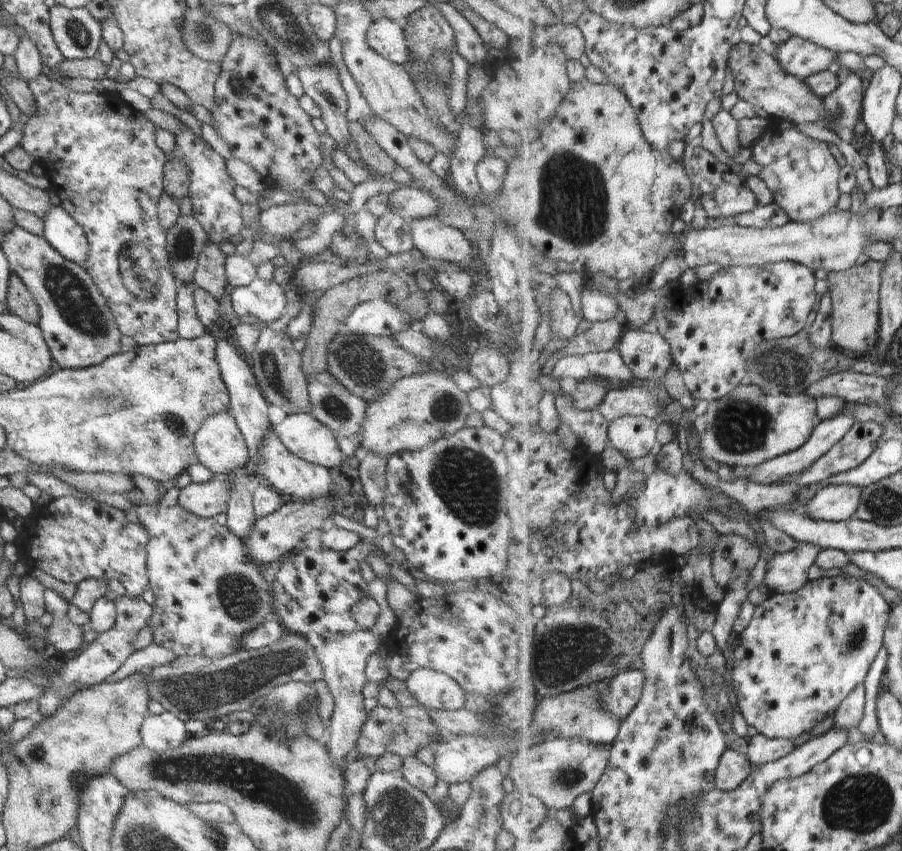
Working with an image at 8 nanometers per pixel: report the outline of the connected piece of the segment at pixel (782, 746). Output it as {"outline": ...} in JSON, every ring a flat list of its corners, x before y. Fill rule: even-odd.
{"outline":[[760,732,751,739,749,744,748,755,756,768,780,760,797,748,794,739,771,739]]}

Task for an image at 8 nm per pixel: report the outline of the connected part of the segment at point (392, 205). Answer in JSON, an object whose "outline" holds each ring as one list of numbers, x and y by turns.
{"outline":[[399,186,389,194,389,210,400,215,408,224,413,219,423,219,426,217,437,216,437,200,418,186,403,187]]}

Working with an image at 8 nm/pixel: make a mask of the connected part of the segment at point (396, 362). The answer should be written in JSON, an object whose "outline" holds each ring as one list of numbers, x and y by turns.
{"outline":[[336,333,327,346,327,364,330,374,348,392,368,403,387,393,401,378,417,375,427,370,426,362,404,350,392,337]]}

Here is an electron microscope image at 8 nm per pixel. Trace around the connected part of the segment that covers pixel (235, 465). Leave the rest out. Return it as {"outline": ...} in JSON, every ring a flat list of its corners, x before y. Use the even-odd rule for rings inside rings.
{"outline":[[229,412,207,416,196,431,193,445,198,462,215,477,230,476,232,472,242,471,246,462,251,460,241,430]]}

